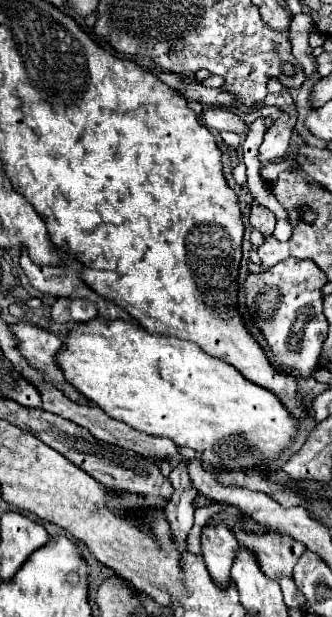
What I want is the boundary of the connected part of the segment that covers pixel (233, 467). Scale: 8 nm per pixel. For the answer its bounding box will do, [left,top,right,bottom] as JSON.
[58,319,300,471]

